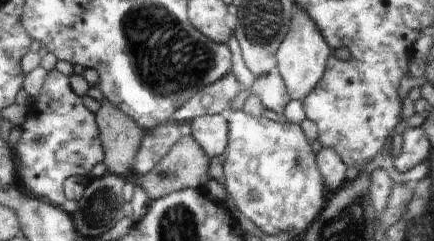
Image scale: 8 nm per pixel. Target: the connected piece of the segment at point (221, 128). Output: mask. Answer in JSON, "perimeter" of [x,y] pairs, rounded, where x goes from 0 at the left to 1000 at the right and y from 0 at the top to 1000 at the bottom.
{"perimeter":[[[465,477],[442,502],[435,552],[477,651],[500,651],[523,618],[528,593],[523,515],[509,477]]]}

